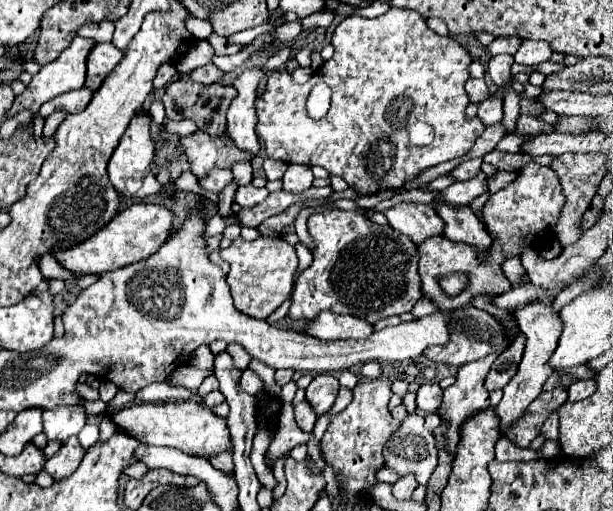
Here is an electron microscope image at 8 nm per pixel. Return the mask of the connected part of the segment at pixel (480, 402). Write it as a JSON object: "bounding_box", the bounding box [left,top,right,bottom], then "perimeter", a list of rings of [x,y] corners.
{"bounding_box":[438,350,502,452],"perimeter":[[[496,350],[494,354],[488,354],[486,358],[460,366],[456,384],[444,390],[444,402],[438,408],[438,414],[442,420],[450,424],[450,428],[446,430],[446,438],[450,440],[452,452],[456,452],[458,432],[460,432],[462,422],[470,418],[474,412],[490,406],[488,390],[484,388],[484,378],[490,372],[490,366],[496,360],[496,356],[500,356],[500,352],[502,350]]]}

